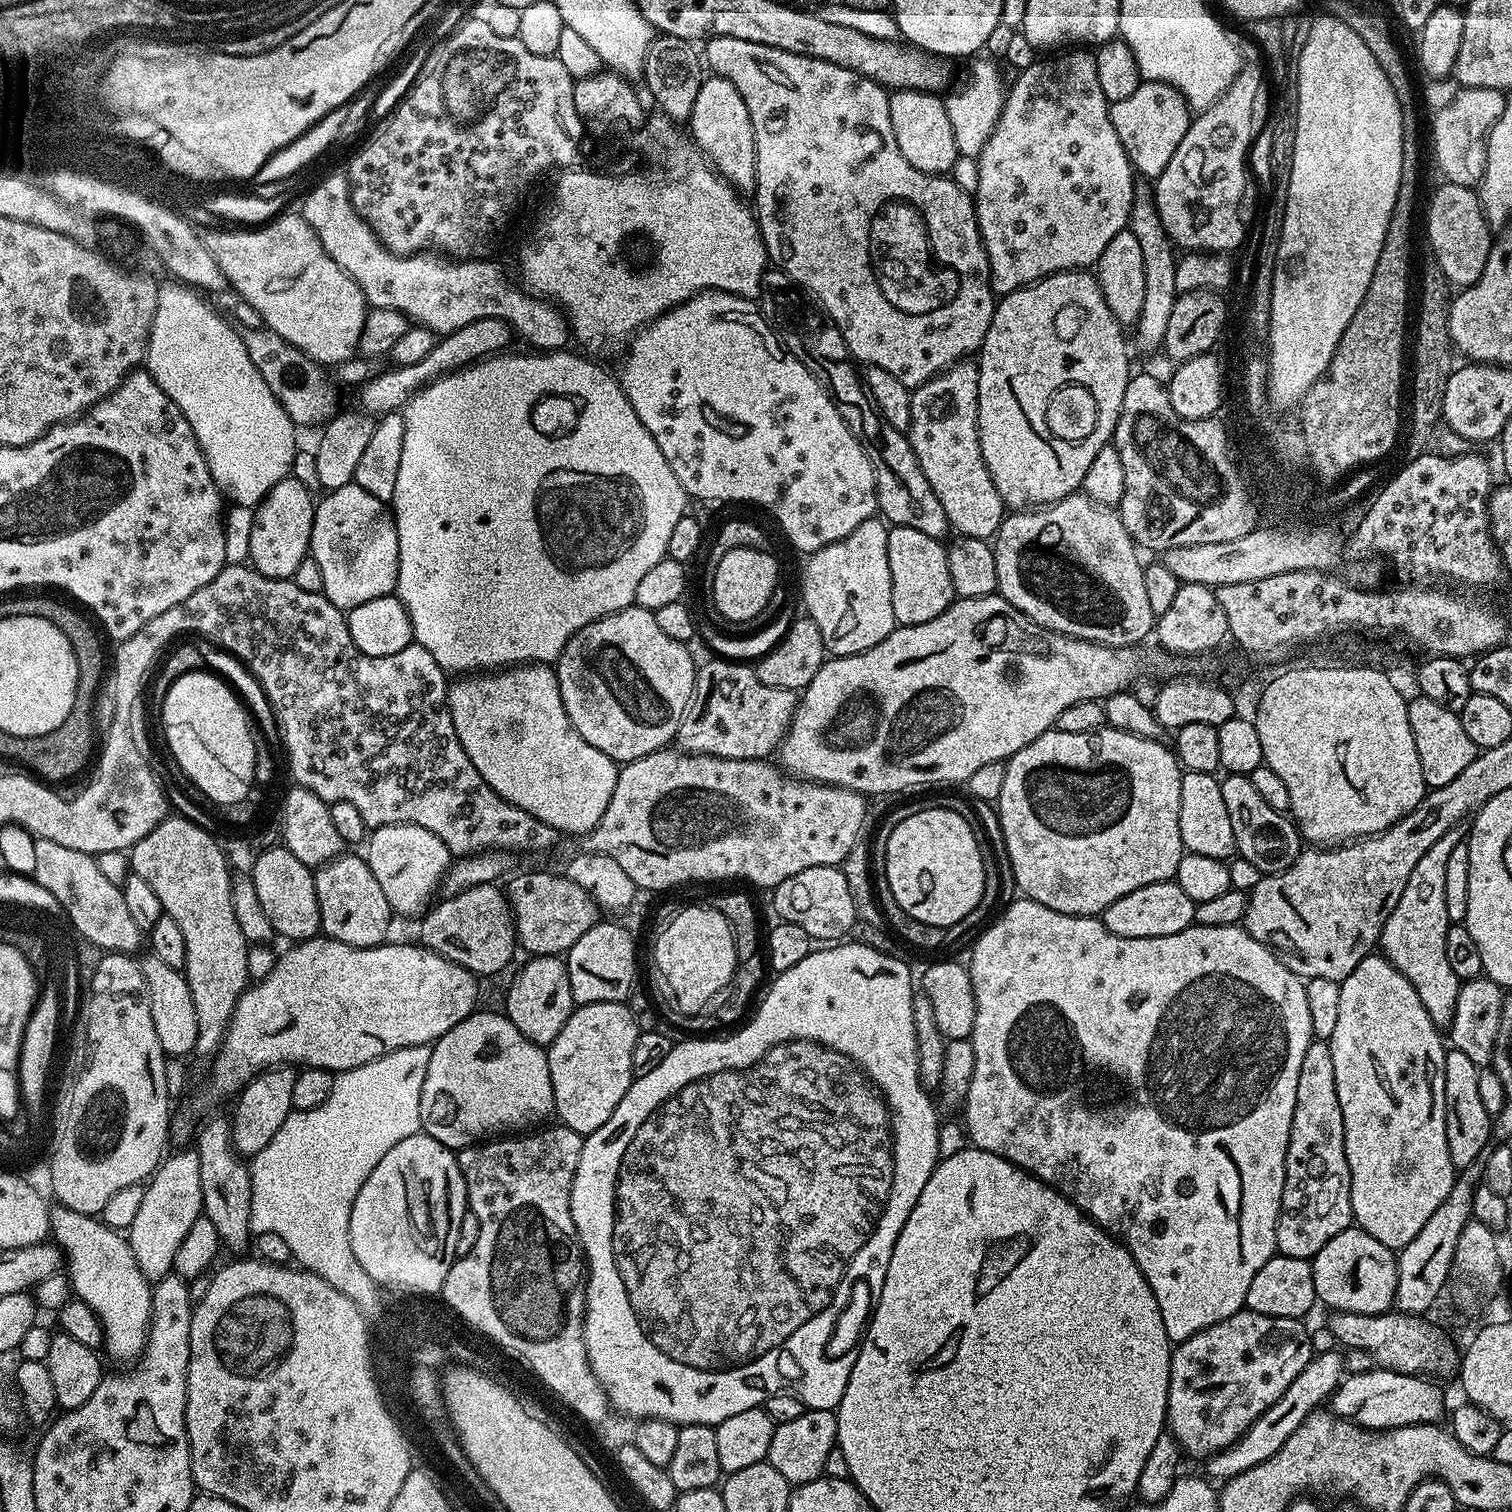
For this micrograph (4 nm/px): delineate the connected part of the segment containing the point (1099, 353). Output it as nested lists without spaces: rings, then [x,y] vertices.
[[[1088,270],[1056,272],[1032,284],[1013,292],[1005,292],[997,299],[994,318],[990,322],[990,330],[986,330],[986,338],[978,353],[978,442],[982,446],[982,458],[994,484],[998,486],[998,494],[1005,505],[1012,510],[1031,510],[1037,506],[1053,504],[1062,498],[1081,491],[1086,470],[1090,470],[1098,450],[1102,450],[1116,435],[1118,414],[1122,410],[1122,398],[1126,394],[1126,386],[1130,379],[1128,372],[1128,344],[1124,341],[1125,329],[1110,314],[1110,306],[1106,306],[1106,298],[1102,294],[1095,275]]]

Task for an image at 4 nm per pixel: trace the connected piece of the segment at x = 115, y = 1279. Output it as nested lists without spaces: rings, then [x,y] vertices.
[[[59,1206],[49,1211],[48,1226],[51,1239],[62,1249],[62,1256],[66,1261],[66,1275],[72,1282],[75,1299],[86,1302],[86,1306],[90,1306],[92,1313],[100,1319],[103,1351],[108,1351],[110,1359],[124,1364],[120,1366],[128,1366],[139,1360],[148,1344],[148,1327],[152,1317],[152,1284],[142,1274],[142,1270],[138,1270],[134,1250],[127,1239],[96,1216],[78,1214],[74,1210]]]

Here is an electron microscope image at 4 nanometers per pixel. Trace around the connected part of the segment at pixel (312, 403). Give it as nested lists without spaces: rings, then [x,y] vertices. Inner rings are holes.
[[[269,328],[243,329],[241,336],[250,360],[293,424],[300,428],[316,424],[320,426],[335,415],[338,394],[328,382],[325,374],[327,371],[321,365]]]

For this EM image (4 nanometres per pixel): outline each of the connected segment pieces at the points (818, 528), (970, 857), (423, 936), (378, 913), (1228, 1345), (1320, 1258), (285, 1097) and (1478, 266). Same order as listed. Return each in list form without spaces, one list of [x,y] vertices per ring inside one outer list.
[[[713,290],[699,292],[676,308],[662,313],[658,319],[647,325],[646,330],[633,336],[627,345],[623,353],[624,361],[620,364],[620,372],[618,371],[620,388],[626,394],[630,406],[634,406],[634,414],[638,414],[642,426],[646,426],[654,442],[658,442],[658,450],[662,450],[666,462],[670,462],[670,470],[674,470],[674,478],[678,478],[685,496],[693,501],[741,500],[744,504],[761,504],[780,523],[785,538],[798,551],[811,554],[830,546],[830,542],[846,538],[850,530],[858,530],[862,522],[877,515],[880,499],[876,489],[874,466],[860,444],[860,439],[853,434],[850,426],[846,426],[842,414],[838,414],[836,403],[829,392],[818,382],[818,378],[814,378],[814,374],[810,374],[810,370],[806,370],[806,366],[802,366],[802,362],[798,362],[798,358],[784,347],[773,325],[764,319],[763,311],[752,304],[755,303],[743,296]]]
[[[925,806],[920,813],[911,815],[906,818],[906,822],[895,826],[886,842],[886,862],[882,866],[882,874],[898,906],[902,906],[902,910],[906,910],[910,918],[947,930],[952,928],[951,924],[969,919],[983,896],[984,884],[982,854],[979,852],[980,840],[976,833],[977,829],[954,810],[931,806]]]
[[[495,883],[479,884],[462,890],[457,896],[441,899],[441,904],[437,903],[419,921],[419,943],[450,962],[458,962],[477,977],[485,978],[502,971],[518,952],[518,941],[507,895],[496,887]]]
[[[363,855],[339,856],[337,860],[320,865],[314,875],[323,935],[346,942],[346,946],[351,948],[373,948],[389,939],[388,927],[394,921],[394,913],[386,902],[386,894],[382,894],[382,886],[378,886],[378,878],[374,878]]]
[[[1241,1310],[1234,1313],[1230,1318],[1218,1322],[1214,1326],[1210,1326],[1206,1330],[1194,1334],[1190,1338],[1179,1341],[1179,1343],[1173,1347],[1172,1361],[1170,1362],[1170,1386],[1168,1387],[1168,1418],[1166,1428],[1170,1435],[1180,1443],[1180,1447],[1185,1453],[1189,1452],[1192,1456],[1207,1458],[1213,1456],[1215,1452],[1221,1452],[1226,1446],[1234,1443],[1267,1408],[1274,1406],[1274,1402],[1278,1402],[1278,1398],[1282,1398],[1282,1394],[1286,1394],[1286,1388],[1290,1386],[1290,1382],[1293,1382],[1294,1378],[1302,1373],[1303,1368],[1310,1363],[1314,1355],[1309,1329],[1307,1327],[1303,1328],[1302,1325],[1303,1323],[1301,1323],[1300,1320],[1274,1318],[1266,1314]]]
[[[1353,1226],[1342,1230],[1342,1234],[1334,1234],[1311,1259],[1317,1301],[1328,1310],[1381,1316],[1395,1305],[1396,1257],[1393,1249],[1382,1246],[1378,1238],[1370,1238],[1361,1228]]]
[[[273,1066],[267,1072],[259,1072],[248,1081],[235,1097],[236,1109],[230,1115],[232,1146],[245,1158],[256,1156],[278,1134],[278,1126],[294,1111],[290,1094],[294,1091],[296,1072],[288,1066]]]
[[[1447,182],[1441,185],[1428,204],[1428,244],[1432,247],[1430,256],[1441,268],[1442,274],[1448,279],[1450,285],[1457,289],[1468,288],[1474,282],[1478,282],[1478,278],[1482,278],[1482,268],[1486,266],[1486,258],[1492,249],[1494,232],[1484,216],[1484,210],[1480,206],[1480,197],[1475,187],[1467,188]]]

